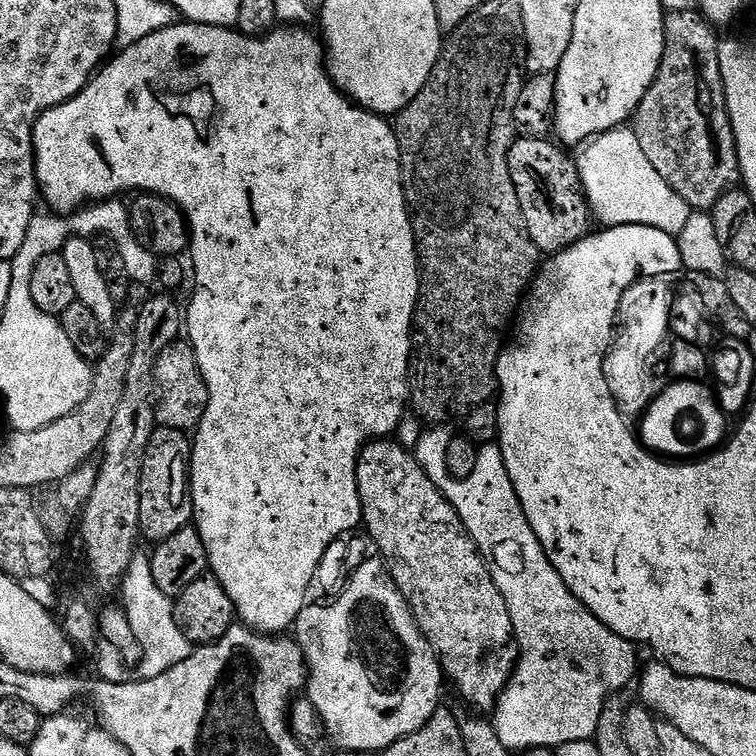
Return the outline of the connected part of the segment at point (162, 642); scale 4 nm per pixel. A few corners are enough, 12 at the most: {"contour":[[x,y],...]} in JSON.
{"contour":[[147,555],[132,557],[118,596],[144,656],[139,679],[190,658],[173,597]]}

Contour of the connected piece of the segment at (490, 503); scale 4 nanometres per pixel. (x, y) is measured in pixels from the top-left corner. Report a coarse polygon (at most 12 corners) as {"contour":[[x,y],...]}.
{"contour":[[496,444],[446,488],[506,598],[513,750],[593,739],[637,649],[570,594]]}

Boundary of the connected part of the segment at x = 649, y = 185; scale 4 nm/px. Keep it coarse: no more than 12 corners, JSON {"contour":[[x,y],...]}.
{"contour":[[631,127],[578,156],[601,225],[679,237],[689,206],[650,166]]}

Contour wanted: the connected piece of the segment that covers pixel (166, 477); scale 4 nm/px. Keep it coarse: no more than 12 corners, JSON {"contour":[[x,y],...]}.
{"contour":[[157,426],[142,458],[140,534],[193,523],[189,433]]}

